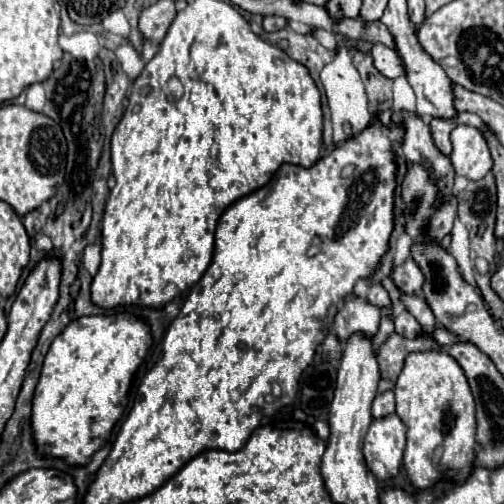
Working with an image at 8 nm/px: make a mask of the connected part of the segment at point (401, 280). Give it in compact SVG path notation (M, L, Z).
M407 259L401 267L397 267L397 269L393 271L391 279L395 281L395 285L399 287L401 293L413 295L413 293L417 293L417 291L423 287L425 275L421 273L419 265L417 265L413 259Z

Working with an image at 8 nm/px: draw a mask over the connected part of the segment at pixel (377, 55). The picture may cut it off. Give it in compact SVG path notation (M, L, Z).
M375 43L371 47L371 55L373 55L373 61L375 61L375 67L389 79L395 79L395 77L401 77L405 75L405 69L401 65L401 59L399 55L389 49L387 45L381 45L381 43Z

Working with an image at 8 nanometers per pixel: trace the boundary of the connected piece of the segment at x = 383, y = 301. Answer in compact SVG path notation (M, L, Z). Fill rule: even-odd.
M373 285L369 291L369 303L377 305L377 309L389 309L391 307L391 299L387 295L387 291L383 289L383 285Z

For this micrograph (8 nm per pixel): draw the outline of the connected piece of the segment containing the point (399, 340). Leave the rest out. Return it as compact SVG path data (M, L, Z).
M391 333L387 341L381 345L381 351L377 355L381 379L395 381L403 369L405 357L413 351L441 351L441 345L437 345L437 341L433 341L427 335L407 339L407 337L401 337L399 333Z

